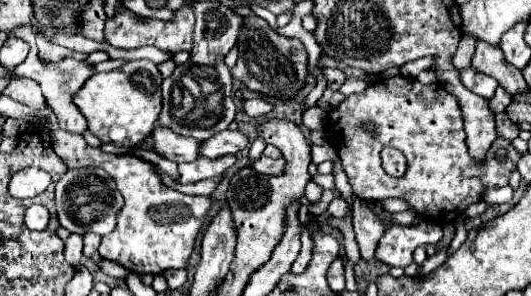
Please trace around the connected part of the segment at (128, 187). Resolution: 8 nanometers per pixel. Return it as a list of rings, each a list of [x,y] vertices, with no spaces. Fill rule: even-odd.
[[[56,129],[50,133],[52,147],[60,159],[68,167],[92,165],[102,167],[108,175],[114,177],[120,193],[124,195],[124,207],[118,217],[118,227],[114,233],[102,237],[100,255],[106,259],[114,259],[122,263],[128,271],[136,275],[160,275],[168,269],[184,269],[196,243],[196,235],[200,233],[204,221],[208,219],[208,211],[212,207],[210,197],[184,195],[162,183],[154,165],[136,155],[112,155],[102,149],[94,149],[86,145],[84,137],[70,135],[68,131]]]

